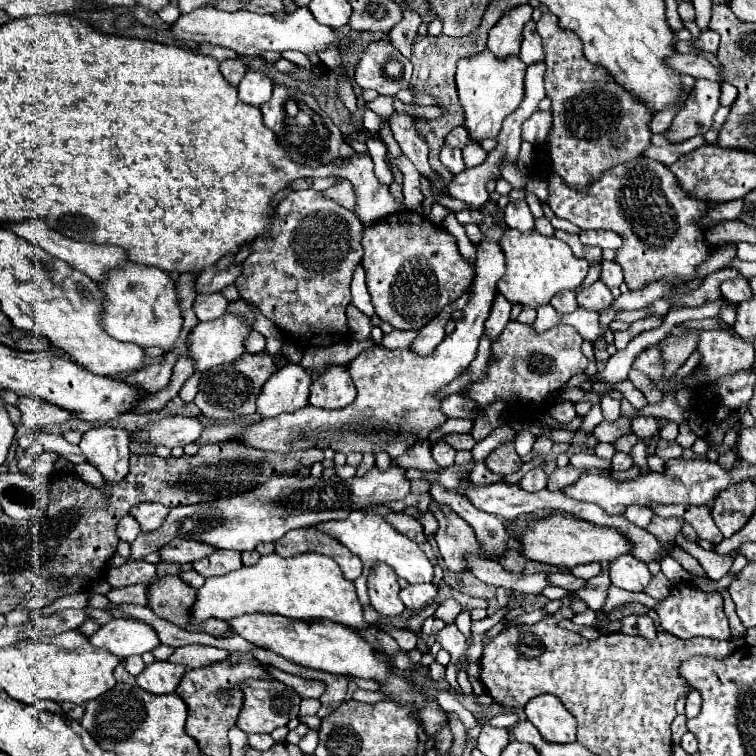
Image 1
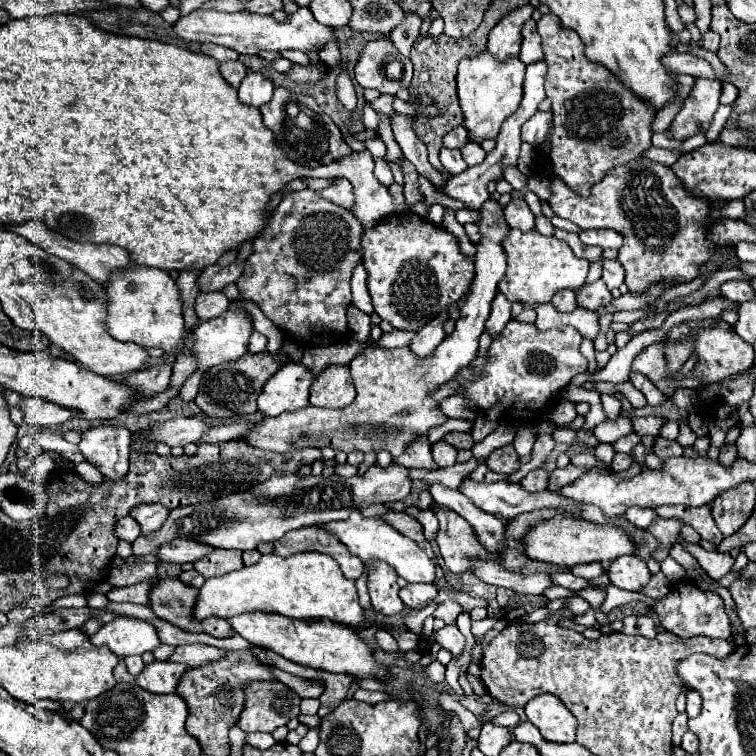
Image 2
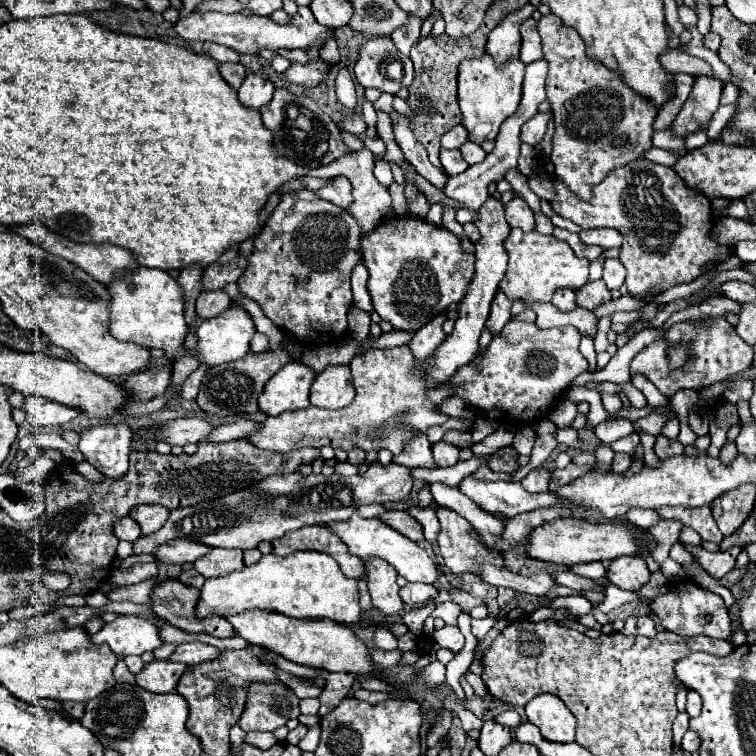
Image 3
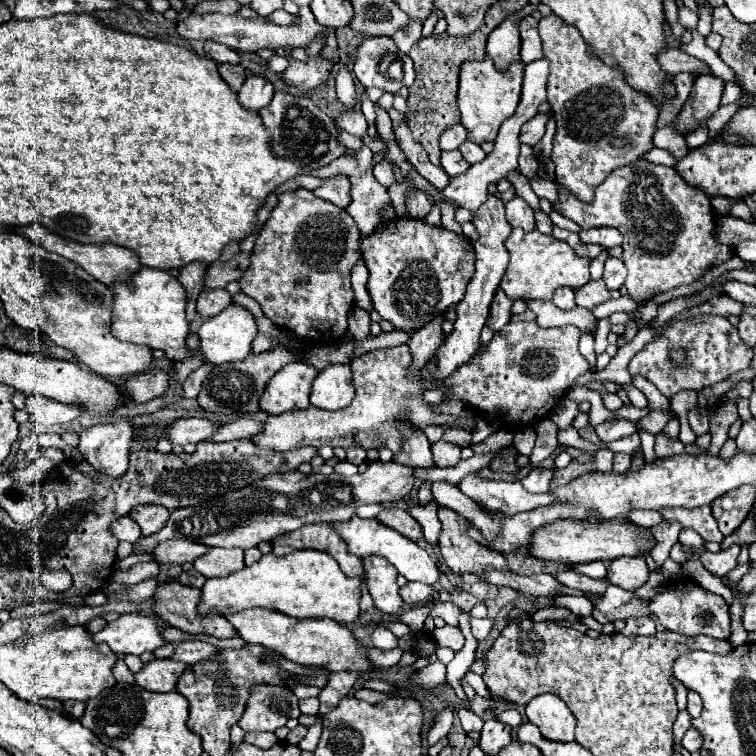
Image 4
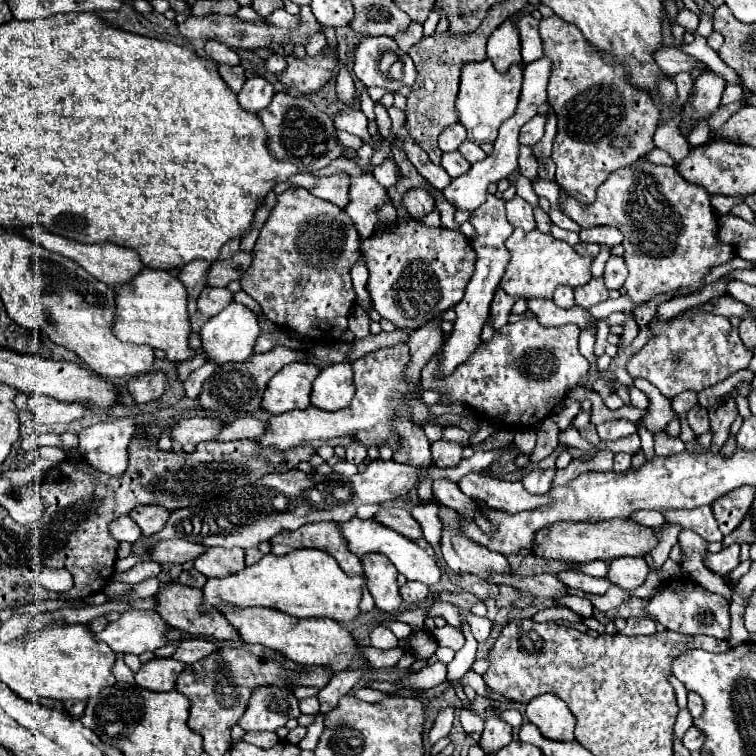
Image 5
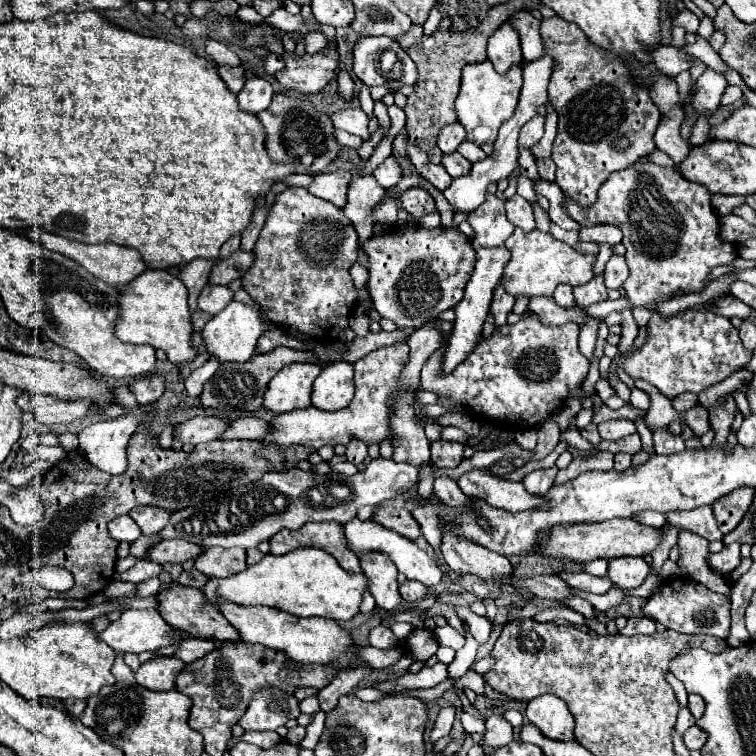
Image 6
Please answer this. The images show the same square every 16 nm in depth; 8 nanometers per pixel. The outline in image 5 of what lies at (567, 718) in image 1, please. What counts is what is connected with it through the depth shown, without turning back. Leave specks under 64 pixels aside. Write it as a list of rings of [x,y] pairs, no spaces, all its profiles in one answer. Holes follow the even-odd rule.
[[[552,694],[536,696],[526,704],[528,720],[540,728],[542,736],[558,742],[572,742],[574,740],[574,726],[576,720],[568,706]]]

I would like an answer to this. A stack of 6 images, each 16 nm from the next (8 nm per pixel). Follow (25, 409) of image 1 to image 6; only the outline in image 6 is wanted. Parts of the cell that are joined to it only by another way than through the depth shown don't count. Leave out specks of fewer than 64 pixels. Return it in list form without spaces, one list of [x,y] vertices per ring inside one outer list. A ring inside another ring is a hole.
[[[30,394],[30,406],[34,420],[38,420],[40,424],[68,424],[72,420],[84,418],[86,412],[90,410],[88,400],[64,402],[52,396],[38,396],[38,394]]]

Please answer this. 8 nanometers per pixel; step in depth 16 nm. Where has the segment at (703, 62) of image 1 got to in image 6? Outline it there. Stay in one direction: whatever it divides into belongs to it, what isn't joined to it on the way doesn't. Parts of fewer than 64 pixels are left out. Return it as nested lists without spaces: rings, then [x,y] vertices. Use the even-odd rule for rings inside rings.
[[[660,46],[660,48],[656,48],[652,52],[652,58],[654,58],[656,66],[660,68],[660,72],[670,76],[670,78],[674,78],[676,74],[692,68],[690,56],[686,56],[682,50],[678,50],[674,46]]]

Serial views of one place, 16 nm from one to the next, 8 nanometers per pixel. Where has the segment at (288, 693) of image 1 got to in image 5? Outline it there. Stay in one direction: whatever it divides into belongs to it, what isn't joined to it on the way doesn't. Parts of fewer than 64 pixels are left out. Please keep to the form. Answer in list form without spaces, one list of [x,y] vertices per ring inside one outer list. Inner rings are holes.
[[[260,686],[254,690],[252,698],[248,700],[248,708],[240,718],[238,726],[244,732],[250,730],[270,730],[284,726],[290,718],[298,718],[298,698],[284,688],[278,686]]]

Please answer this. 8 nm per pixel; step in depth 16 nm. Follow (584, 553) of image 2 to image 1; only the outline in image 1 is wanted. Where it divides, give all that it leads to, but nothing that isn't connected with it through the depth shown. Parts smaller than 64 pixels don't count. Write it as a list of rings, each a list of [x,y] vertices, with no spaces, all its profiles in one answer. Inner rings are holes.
[[[560,512],[544,520],[534,520],[532,524],[528,524],[528,528],[524,528],[524,532],[520,534],[518,542],[520,542],[524,558],[552,564],[566,570],[572,570],[574,566],[590,564],[590,562],[598,562],[598,564],[612,562],[618,556],[630,552],[630,542],[618,530],[588,524],[586,520],[576,520],[574,516],[560,514]]]

